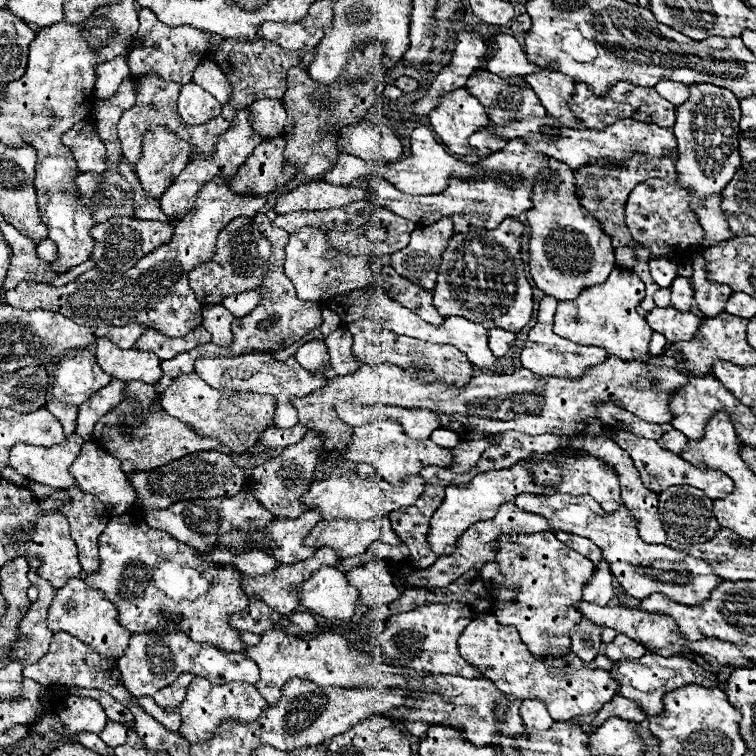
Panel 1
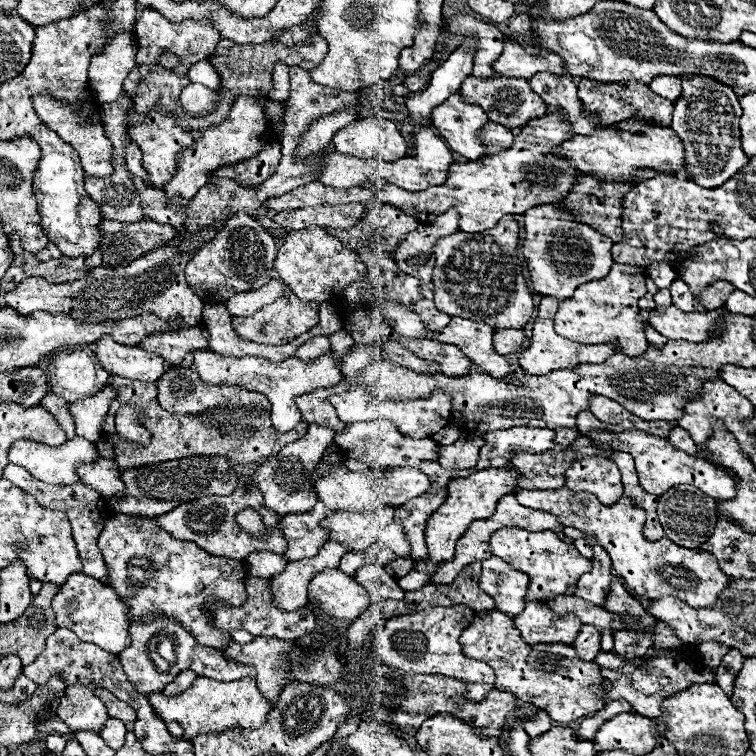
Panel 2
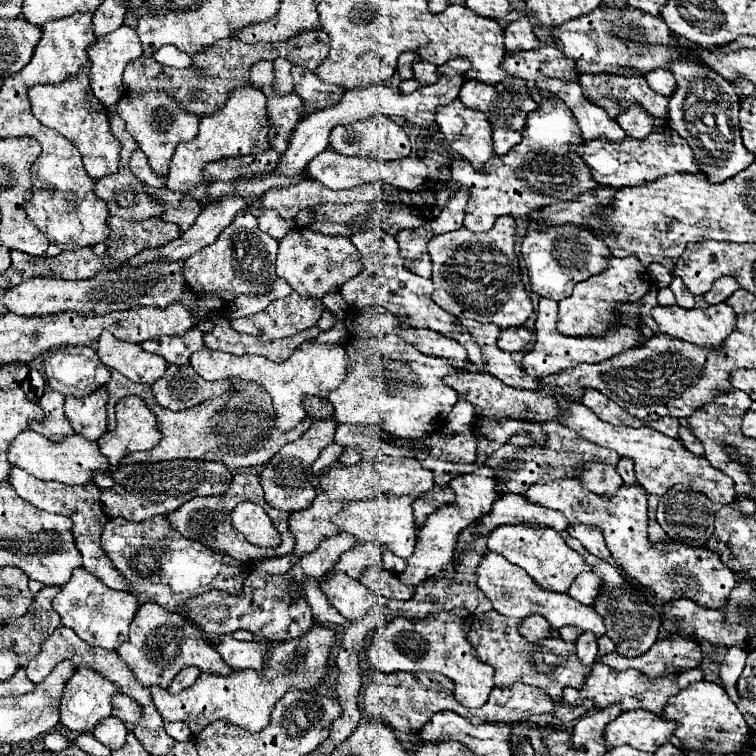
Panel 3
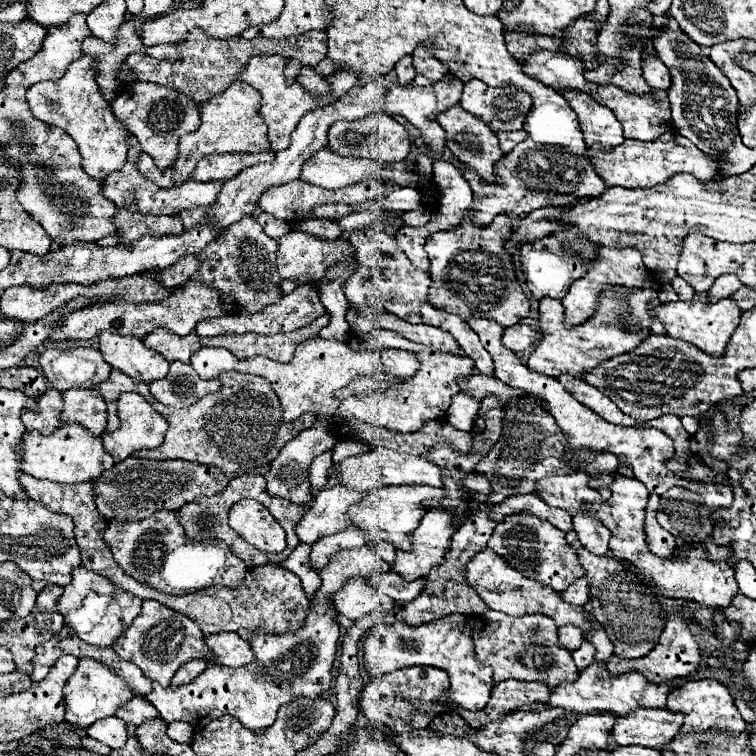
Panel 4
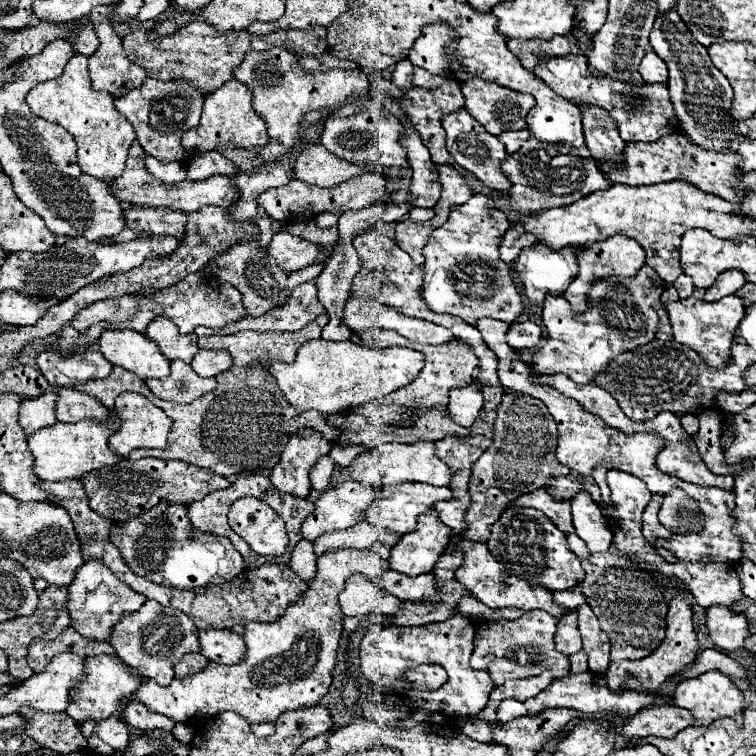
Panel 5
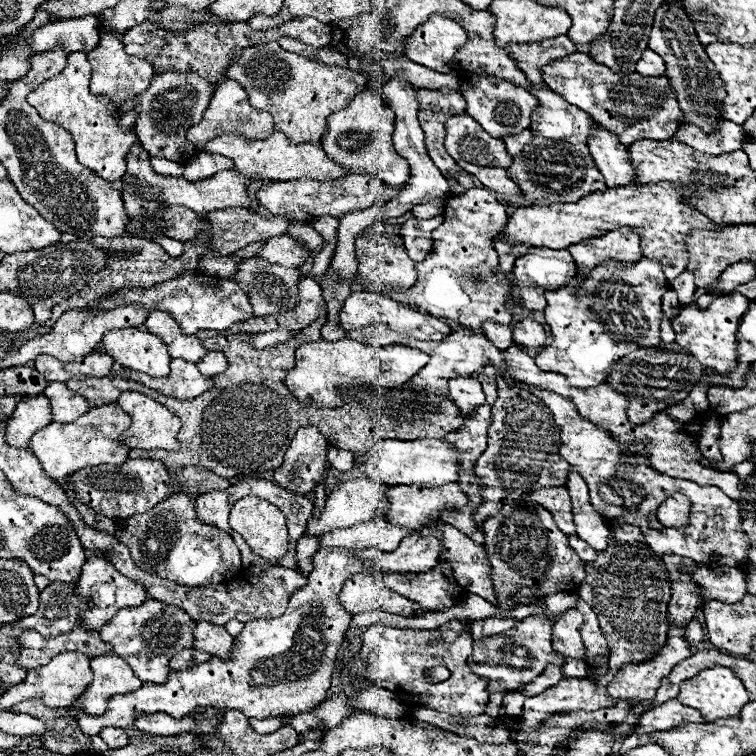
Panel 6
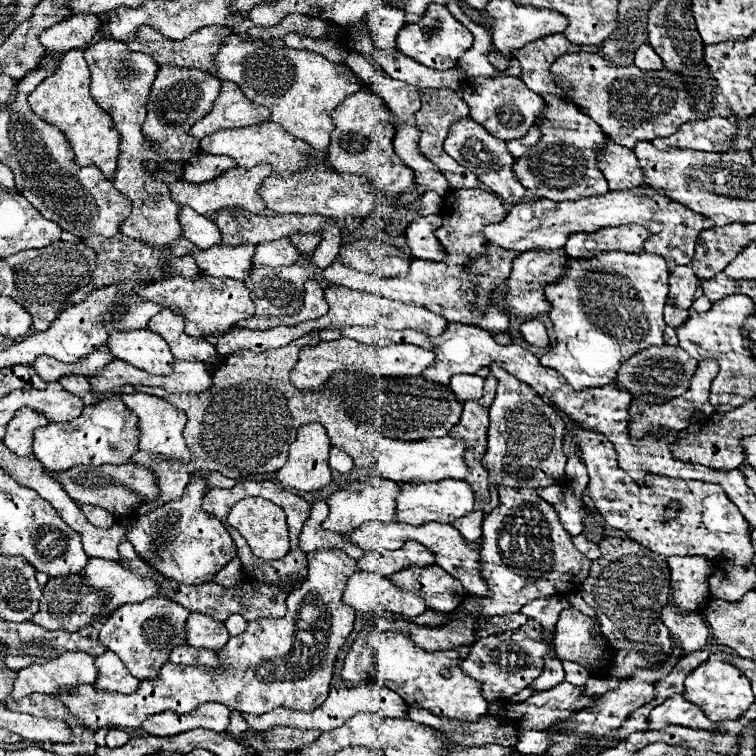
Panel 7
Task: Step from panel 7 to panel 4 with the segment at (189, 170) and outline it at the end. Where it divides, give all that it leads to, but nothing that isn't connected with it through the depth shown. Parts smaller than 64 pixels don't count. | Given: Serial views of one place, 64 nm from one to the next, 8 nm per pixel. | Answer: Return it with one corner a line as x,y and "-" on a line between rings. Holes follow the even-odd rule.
260,152
260,154
210,154
204,156
196,170
192,172
192,180
210,182
210,180
228,180
240,174
240,170
248,166
256,166
260,162
270,162
274,152

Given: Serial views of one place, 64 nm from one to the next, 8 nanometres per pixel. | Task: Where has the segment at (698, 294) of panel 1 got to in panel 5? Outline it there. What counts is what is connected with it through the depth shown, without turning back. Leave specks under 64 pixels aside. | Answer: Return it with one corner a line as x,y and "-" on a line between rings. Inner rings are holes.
729,270
718,276
714,286
710,286
704,294
704,302
716,302
716,298
724,298
724,294
734,294
738,288
746,284
744,272
739,270

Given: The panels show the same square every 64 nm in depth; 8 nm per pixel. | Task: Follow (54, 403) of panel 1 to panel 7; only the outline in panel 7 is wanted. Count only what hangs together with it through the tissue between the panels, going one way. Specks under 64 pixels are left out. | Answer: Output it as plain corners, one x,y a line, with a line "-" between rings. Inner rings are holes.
34,408
18,410
12,422
8,422
4,446
18,456
32,456
32,432
40,426
46,426
48,420

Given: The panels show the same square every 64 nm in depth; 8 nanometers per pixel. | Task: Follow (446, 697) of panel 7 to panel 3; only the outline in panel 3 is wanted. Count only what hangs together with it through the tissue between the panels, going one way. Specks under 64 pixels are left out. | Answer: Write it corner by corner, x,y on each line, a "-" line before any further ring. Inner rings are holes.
468,610
438,612
426,620
394,618
374,630
368,660
378,672
440,672
454,682
454,698
462,706
480,708
488,702
488,696
494,690
494,668
474,656
474,648
466,640
470,622
472,618

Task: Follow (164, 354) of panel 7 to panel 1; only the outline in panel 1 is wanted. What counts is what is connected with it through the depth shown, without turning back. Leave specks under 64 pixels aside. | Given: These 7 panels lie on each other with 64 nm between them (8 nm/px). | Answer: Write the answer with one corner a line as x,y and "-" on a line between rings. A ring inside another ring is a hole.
108,338
96,342
96,358
106,374
118,380
140,380
156,384
162,378
162,360
152,352
142,350
122,350

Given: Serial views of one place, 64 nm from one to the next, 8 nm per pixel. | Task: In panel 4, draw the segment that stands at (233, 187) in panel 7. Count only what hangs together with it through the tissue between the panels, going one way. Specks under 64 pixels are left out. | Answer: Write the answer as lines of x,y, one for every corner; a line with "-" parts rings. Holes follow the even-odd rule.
132,136
128,138
128,160
124,164
124,168
116,174
110,174
108,178
102,180
104,184
104,190
102,194
108,196
116,208
128,208
128,210
140,210
142,214
178,214
182,210
190,210
194,206
210,206
218,200
218,194
222,190
222,180
212,180
212,182
184,182
182,186
176,186
176,188
168,188
168,190
162,190
158,188
154,182
150,182
148,178
144,178
138,168
136,168
136,162
142,154
142,148
138,144
138,140

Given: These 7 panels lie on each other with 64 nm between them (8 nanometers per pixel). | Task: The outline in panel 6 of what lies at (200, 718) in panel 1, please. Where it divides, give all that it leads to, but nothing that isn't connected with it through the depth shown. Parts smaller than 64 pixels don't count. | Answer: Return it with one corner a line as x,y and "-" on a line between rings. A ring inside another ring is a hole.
320,548
312,556
312,566
308,584
290,596
286,614
282,618
246,622
240,636
232,642
228,660
212,658
188,670
170,670
164,684
144,682
136,692
112,696
106,712
100,716
86,714
74,706
70,708
70,716
78,720
84,734
96,736
106,726
134,726
138,714
166,712
174,718
184,718
200,706
240,710
248,718
314,710
326,698
336,654
352,620
350,612
338,608
340,590
346,578
356,572
370,572
376,576
380,576
380,572
370,570
370,560
356,560
346,548

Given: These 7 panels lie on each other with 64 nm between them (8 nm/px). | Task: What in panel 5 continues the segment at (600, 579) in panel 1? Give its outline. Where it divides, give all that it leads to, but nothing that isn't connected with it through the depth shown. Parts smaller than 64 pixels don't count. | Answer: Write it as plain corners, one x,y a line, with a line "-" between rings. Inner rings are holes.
578,492
572,498
572,520
576,534
588,544
590,552
606,552
610,548
612,530
588,492
-
574,586
572,590
562,590
562,592
556,592
554,594
554,602
566,610
572,610
572,608
578,608
580,604
584,604
584,596
582,596
582,588
580,586

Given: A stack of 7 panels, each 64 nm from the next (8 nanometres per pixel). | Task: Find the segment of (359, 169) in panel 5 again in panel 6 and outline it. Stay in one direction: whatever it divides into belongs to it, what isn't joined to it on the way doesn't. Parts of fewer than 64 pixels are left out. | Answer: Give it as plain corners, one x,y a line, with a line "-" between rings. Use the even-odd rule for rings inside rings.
274,130
274,132
272,132
268,138
264,138
264,140
250,140
250,138
242,136
242,134
232,134
232,132
230,132
230,134
222,134
222,136
212,138
212,140
204,146
204,150
210,152
210,154
222,154
222,156
234,160
236,170
240,170
240,172
244,172
244,174
260,174
264,180
270,180
270,178
276,178
276,180
296,180
296,178
332,180
332,178
342,178
344,174
348,174
348,172
344,172
344,168
340,168
338,164
334,164
334,162
324,154
324,150
322,150
320,144
304,144
304,142
292,144
290,138
284,136
284,134
278,132
278,130

